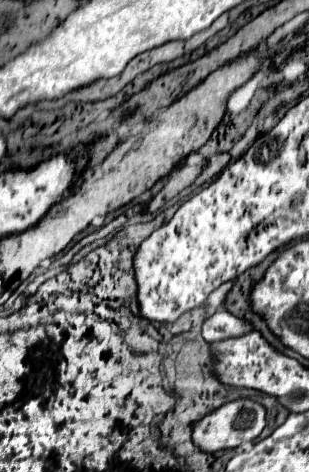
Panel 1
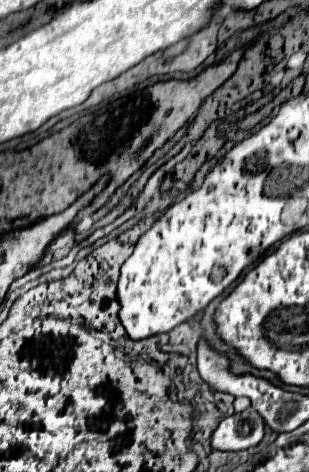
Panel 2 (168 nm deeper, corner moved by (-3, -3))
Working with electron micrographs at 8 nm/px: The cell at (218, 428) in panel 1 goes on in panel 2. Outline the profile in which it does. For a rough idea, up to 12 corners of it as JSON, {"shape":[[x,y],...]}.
{"shape":[[251,412],[217,426],[215,450],[247,450],[261,442],[265,422]]}

